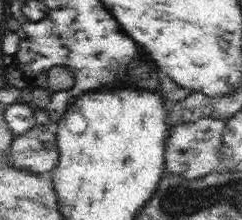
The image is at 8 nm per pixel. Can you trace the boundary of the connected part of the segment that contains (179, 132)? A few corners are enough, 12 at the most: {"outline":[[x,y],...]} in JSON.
{"outline":[[225,121],[167,130],[166,172],[197,180],[218,167]]}

